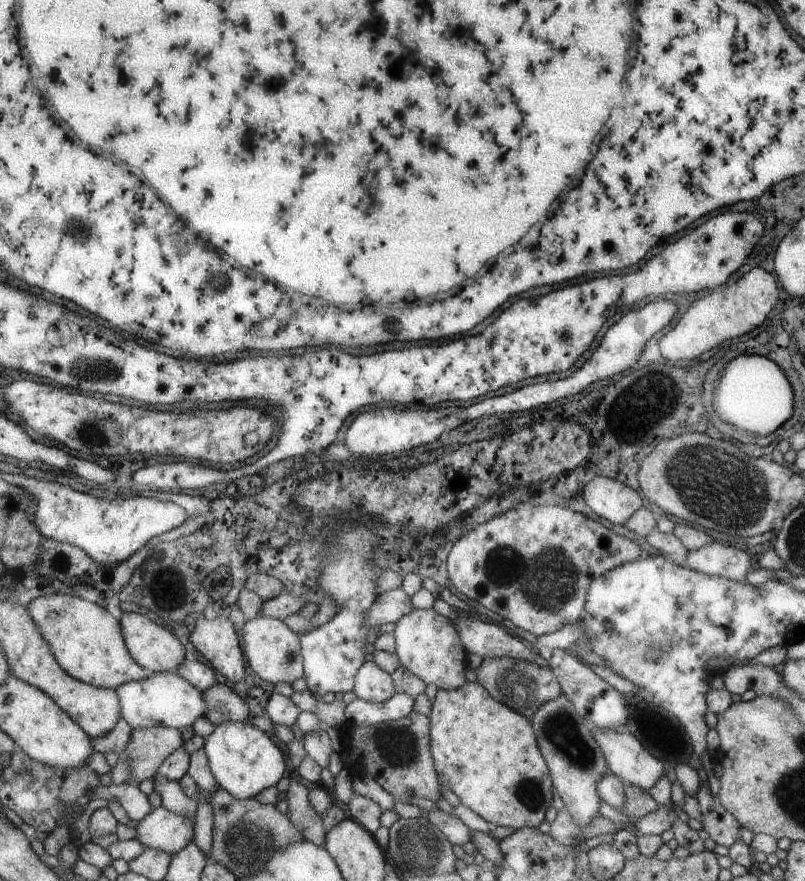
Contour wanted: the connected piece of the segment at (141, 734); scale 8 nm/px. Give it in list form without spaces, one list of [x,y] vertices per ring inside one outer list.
[[[162,725],[133,729],[130,742],[118,757],[124,761],[129,758],[132,774],[127,783],[138,786],[142,780],[153,778],[161,762],[183,744],[179,729]]]

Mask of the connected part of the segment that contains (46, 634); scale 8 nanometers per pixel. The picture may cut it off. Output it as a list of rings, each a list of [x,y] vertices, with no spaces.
[[[53,594],[34,599],[25,608],[27,608],[28,614],[35,626],[37,626],[41,637],[46,644],[49,644],[49,649],[57,665],[71,678],[96,688],[115,691],[124,683],[147,679],[153,674],[151,671],[139,667],[131,659],[129,652],[126,650],[118,621],[109,612],[106,612],[103,607],[90,604],[78,597]]]

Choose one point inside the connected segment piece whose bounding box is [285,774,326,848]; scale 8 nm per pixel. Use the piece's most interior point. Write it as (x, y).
(300, 813)

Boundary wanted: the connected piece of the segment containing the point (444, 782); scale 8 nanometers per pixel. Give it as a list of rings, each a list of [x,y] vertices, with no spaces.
[[[466,681],[460,688],[451,691],[437,690],[435,698],[431,703],[431,712],[428,715],[429,720],[429,749],[432,757],[435,773],[437,774],[440,786],[443,789],[449,789],[460,800],[460,804],[468,807],[481,819],[491,823],[495,827],[509,827],[514,831],[525,828],[536,828],[544,820],[546,809],[551,805],[553,798],[552,783],[547,773],[546,763],[537,750],[537,742],[532,730],[532,725],[529,720],[526,720],[522,714],[518,714],[515,710],[508,708],[505,704],[500,704],[498,701],[490,698],[487,690],[478,683],[469,683]]]

